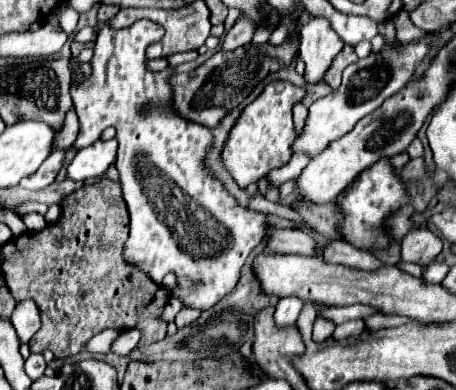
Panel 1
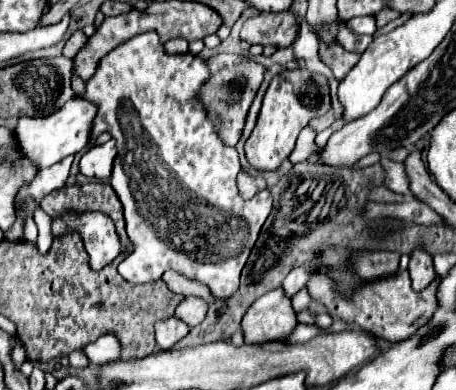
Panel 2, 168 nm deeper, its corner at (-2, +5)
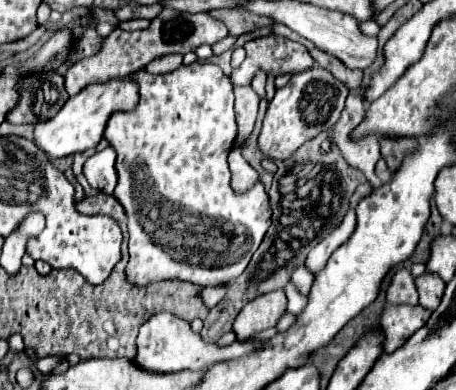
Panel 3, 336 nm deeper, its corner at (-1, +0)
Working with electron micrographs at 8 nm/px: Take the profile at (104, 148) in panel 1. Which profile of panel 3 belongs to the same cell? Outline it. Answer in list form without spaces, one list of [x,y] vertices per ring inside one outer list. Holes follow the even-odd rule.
[[[106,147],[100,153],[94,153],[86,163],[84,163],[84,177],[90,183],[90,187],[110,195],[116,187],[116,151],[112,147]]]

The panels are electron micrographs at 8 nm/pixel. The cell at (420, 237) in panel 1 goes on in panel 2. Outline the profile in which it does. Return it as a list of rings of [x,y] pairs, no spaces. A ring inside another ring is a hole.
[[[417,246],[411,252],[409,274],[411,274],[411,282],[413,282],[415,290],[423,290],[425,286],[429,286],[431,280],[437,278],[435,270],[433,270],[433,256],[423,246]]]

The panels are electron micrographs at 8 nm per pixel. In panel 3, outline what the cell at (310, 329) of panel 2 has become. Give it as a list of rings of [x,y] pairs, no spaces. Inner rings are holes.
[[[156,313],[150,317],[136,339],[138,353],[132,359],[140,369],[146,369],[148,373],[176,373],[176,371],[206,371],[214,363],[220,361],[230,361],[236,357],[242,357],[254,349],[258,349],[262,343],[240,343],[234,341],[228,347],[218,347],[212,343],[204,343],[204,339],[190,329],[188,321],[182,321],[174,313]]]

